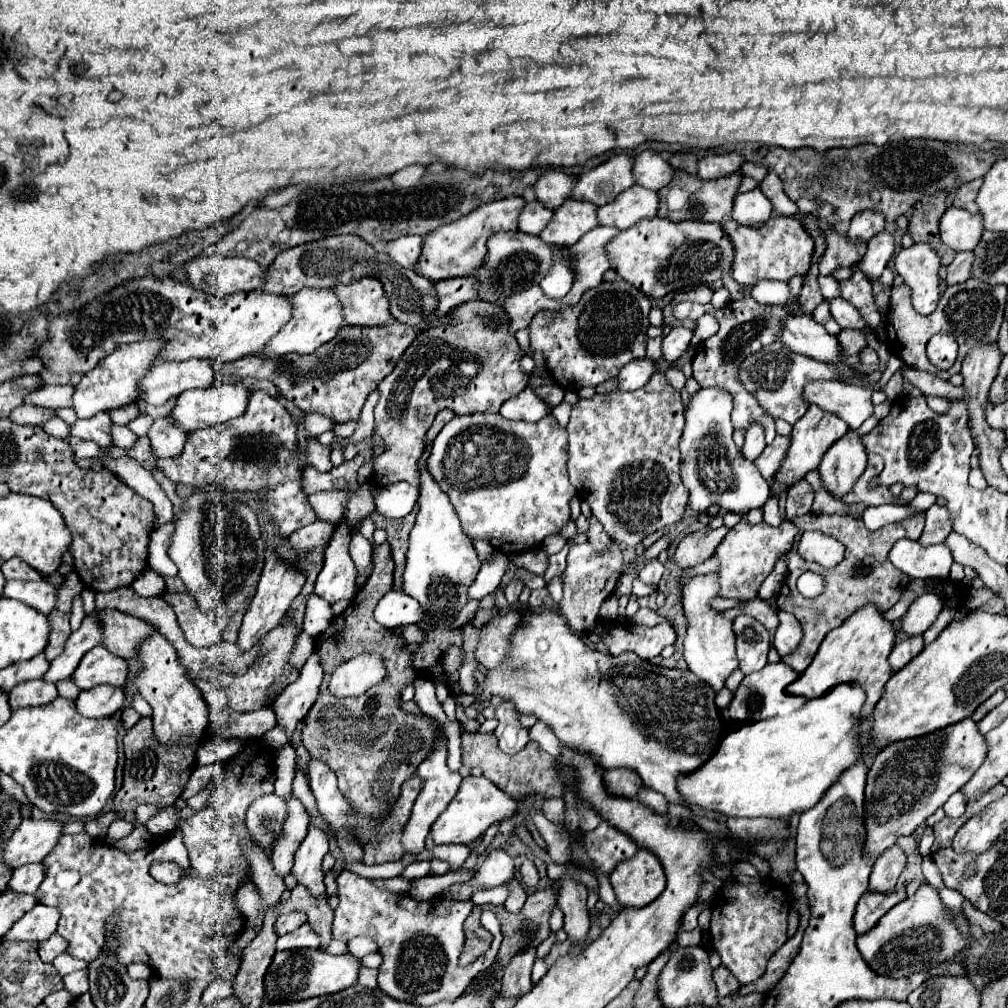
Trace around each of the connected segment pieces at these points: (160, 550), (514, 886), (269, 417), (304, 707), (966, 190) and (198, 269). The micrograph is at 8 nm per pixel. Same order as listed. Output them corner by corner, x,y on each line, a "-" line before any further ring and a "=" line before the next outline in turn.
168,523
160,529
156,529
150,535
150,545
148,545
148,567
154,571
166,571
168,575
176,577
178,569
176,565
170,561
168,557
168,543
170,543
170,535
174,531
174,525
=
510,879
508,883
508,899
506,899
506,903
504,903
504,907
508,909
508,911
512,911
512,913
516,913
522,905
524,905
524,901
526,901
526,891
524,891
524,887
520,885
520,881
518,879
=
252,391
252,399
248,399
248,407
244,415
232,419
232,423
220,423
216,427
192,431
186,437
184,451
178,457
172,459
158,459
160,471
172,479
174,483
192,485
192,487
204,487
204,481
208,483
222,483
230,491
254,491
264,497
262,507
274,517
278,529
282,535
290,535
292,531
314,523
318,517
312,511
306,493
302,491
302,465
296,457
296,419
266,391
=
314,649
314,653
304,663
298,681
288,685
284,693
272,703
272,709
278,719
276,723
286,731
290,743
296,725
306,717
308,709
312,707
312,701
316,701
322,677
324,677
324,669
320,663
320,655
=
974,179
974,181
966,183
966,185
962,185
962,187
956,191
954,207
962,207
962,209
966,209
966,211
970,211
970,213
976,213
978,207
976,207
974,199
976,199
976,195
978,195
980,185
982,185
982,179
=
204,255
204,257
196,257
190,263
186,263
184,271
188,275
188,281
196,289
208,291
208,293
218,295
218,297
224,297
224,295
230,295
230,293
238,293
238,291
256,291
264,283
264,267
254,263
252,259
246,259
246,257

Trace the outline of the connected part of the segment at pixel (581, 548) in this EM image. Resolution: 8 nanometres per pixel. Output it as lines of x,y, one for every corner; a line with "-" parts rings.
582,543
582,545
570,545
570,553
568,553
568,565
564,569
564,595
560,601
560,613
566,617
566,621
570,623
570,627
576,633
590,633
598,627
600,619
598,619
598,609
600,603
614,593
614,587
620,579
620,575
624,573
624,565
622,565
622,553
618,549
616,543
612,543
612,547
598,555
594,553
590,543

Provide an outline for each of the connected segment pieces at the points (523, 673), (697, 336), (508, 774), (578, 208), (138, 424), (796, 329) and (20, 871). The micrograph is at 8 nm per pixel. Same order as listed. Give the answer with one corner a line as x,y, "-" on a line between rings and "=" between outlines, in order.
532,609
522,615
520,625
510,639
510,653
500,667
486,671
478,701
482,703
496,695
512,701
518,713
536,715
544,721
562,745
596,755
602,769
634,769
646,787
656,789
670,803
680,805
684,805
684,799
676,789
678,773
696,771
714,755
724,737
724,723
714,703
714,691
708,683
696,679
690,671
652,665
636,653
620,653
614,657
590,649
554,609
=
705,314
697,320
696,329
694,329
694,337
692,337
692,347
696,347
698,343
702,343
704,339
708,339
708,335
714,335
718,331
718,322
710,314
=
462,732
462,759
466,767
480,767
484,775
500,787
506,795
524,799
526,795
540,793
544,799
548,797
560,797
562,795
562,779
560,779
560,769
558,761
542,751
536,743
528,743
520,753
516,755
506,755
500,751
498,740
494,733
470,733
=
566,199
558,209
554,209
552,221
548,223
548,227
544,227
540,237
546,243
566,247
576,243
584,233
588,233
596,225
596,205
588,201
=
140,413
136,419
132,419
132,421
128,423
128,427
130,427
130,431
132,431
132,433
136,433
136,435
140,437
140,435
146,435
146,433
148,433
148,429
152,427
152,423
154,423
154,419
152,419
152,417
148,417
148,415
142,415
142,413
=
812,315
790,317
780,329
780,341
786,343
794,353
808,355
820,363
840,363
842,347
836,335
830,335
=
32,863
32,865
24,865
24,867
14,869
12,879
8,883
8,889
14,891
14,893
32,895
42,881
44,881
44,867
42,867
42,863

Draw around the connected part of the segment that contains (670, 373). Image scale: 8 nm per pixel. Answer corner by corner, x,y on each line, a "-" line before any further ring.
670,367
670,369
666,369
664,375
666,375
668,383
670,383
676,391
680,391
680,389
684,387
684,383
686,383
686,377
684,377
684,373
682,373
678,367

